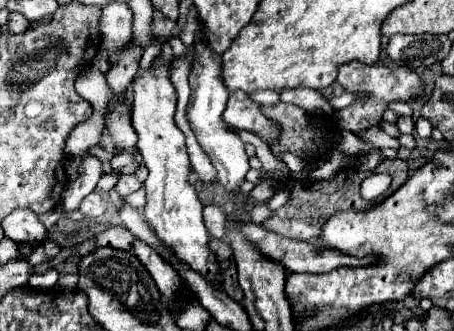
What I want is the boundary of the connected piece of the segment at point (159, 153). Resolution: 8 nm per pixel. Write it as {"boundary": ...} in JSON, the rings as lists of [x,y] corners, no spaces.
{"boundary":[[[155,59],[149,67],[149,71],[143,77],[137,77],[133,83],[135,101],[131,111],[131,121],[137,131],[137,149],[143,155],[145,167],[149,171],[149,177],[145,181],[147,191],[147,205],[145,205],[145,219],[155,229],[159,241],[163,245],[171,245],[183,261],[191,265],[191,269],[205,275],[209,281],[215,283],[215,261],[211,261],[211,253],[207,253],[207,241],[211,239],[201,211],[203,203],[197,197],[195,187],[187,181],[187,175],[191,171],[189,155],[185,147],[185,135],[177,127],[173,115],[175,115],[175,103],[177,95],[169,81],[169,61]]]}

